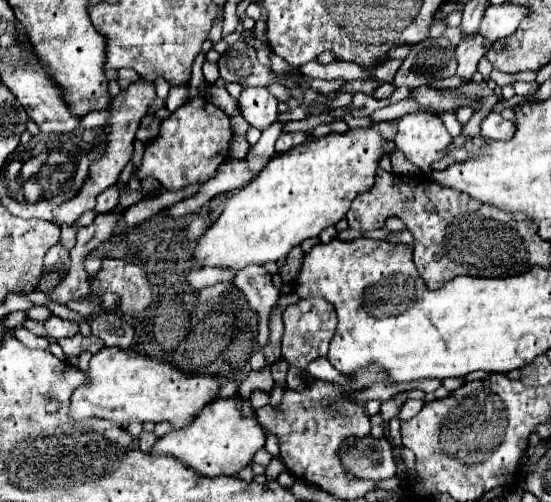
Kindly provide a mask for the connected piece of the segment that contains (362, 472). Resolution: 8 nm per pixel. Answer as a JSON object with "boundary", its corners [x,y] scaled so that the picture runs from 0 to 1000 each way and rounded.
{"boundary":[[[659,875],[662,890],[623,910],[623,926],[641,938],[648,954],[688,962],[717,946],[717,918],[710,886],[699,875]]]}

